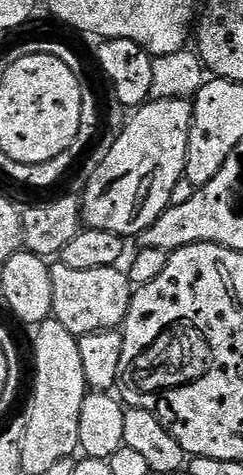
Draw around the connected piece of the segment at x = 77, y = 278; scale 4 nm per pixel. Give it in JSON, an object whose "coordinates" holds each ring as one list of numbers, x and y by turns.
{"coordinates":[[56,261,51,266,51,275,54,321,65,324,71,334,82,336,122,327,133,293,131,282,122,269,110,266,77,272,77,268,69,268,64,262]]}

